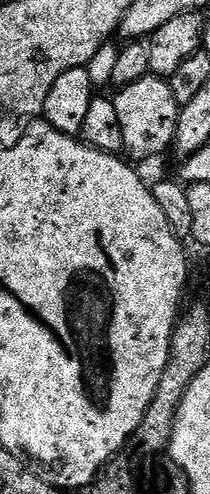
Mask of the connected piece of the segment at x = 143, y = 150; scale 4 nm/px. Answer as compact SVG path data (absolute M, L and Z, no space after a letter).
M150 74L139 78L139 82L131 82L116 95L112 101L119 114L119 127L123 130L124 151L130 152L134 161L149 160L152 156L163 155L165 151L168 153L173 147L177 119L181 113L169 80Z

